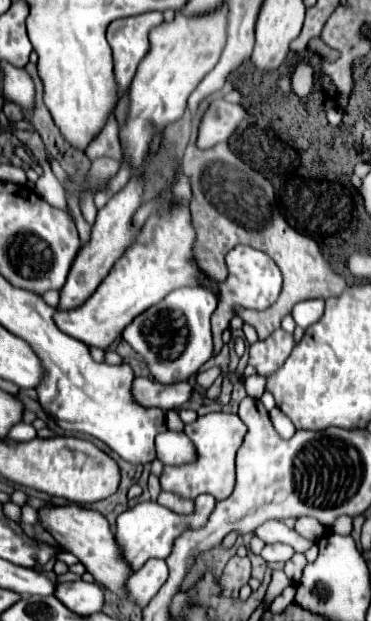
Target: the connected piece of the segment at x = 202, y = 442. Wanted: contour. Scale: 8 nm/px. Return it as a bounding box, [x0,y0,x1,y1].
[160,413,246,499]

